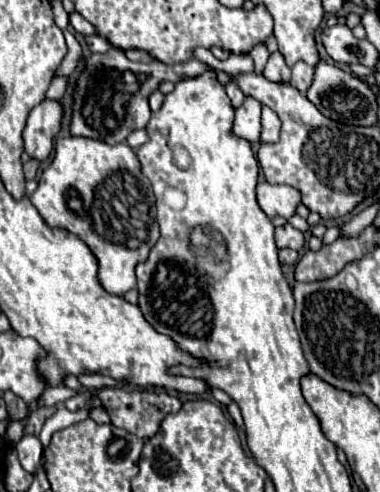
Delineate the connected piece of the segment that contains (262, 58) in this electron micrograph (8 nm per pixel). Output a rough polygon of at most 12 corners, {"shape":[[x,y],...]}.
{"shape":[[263,43],[249,51],[255,61],[255,73],[263,71],[269,51]]}

